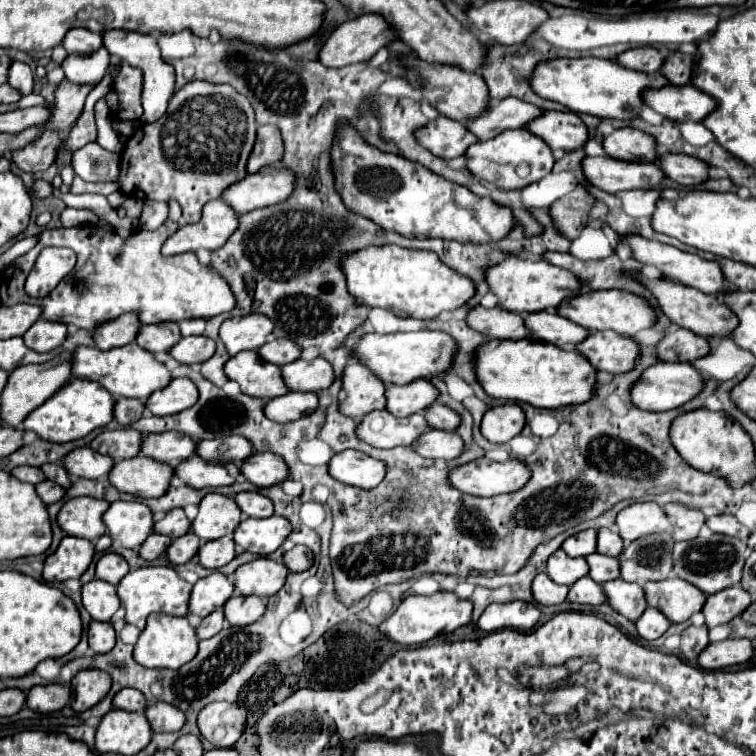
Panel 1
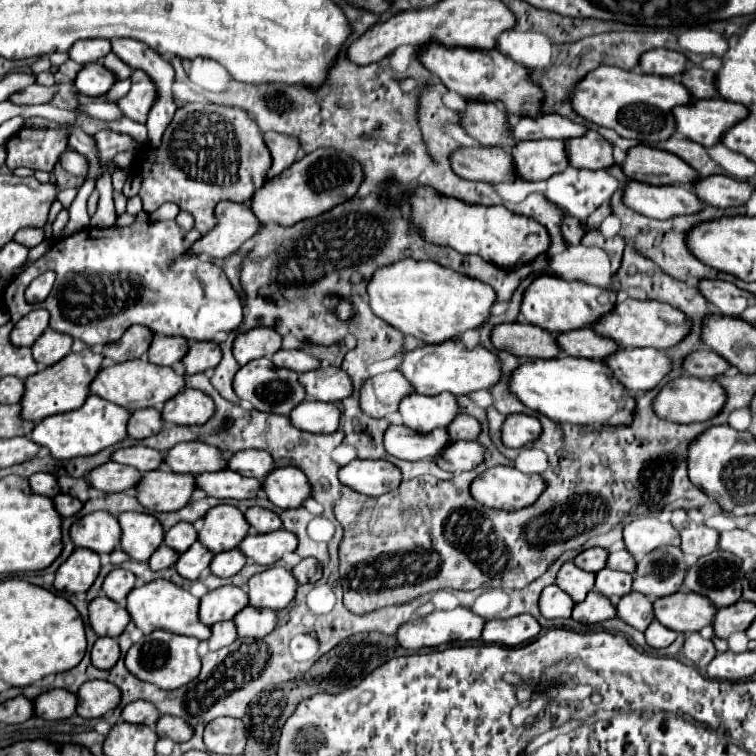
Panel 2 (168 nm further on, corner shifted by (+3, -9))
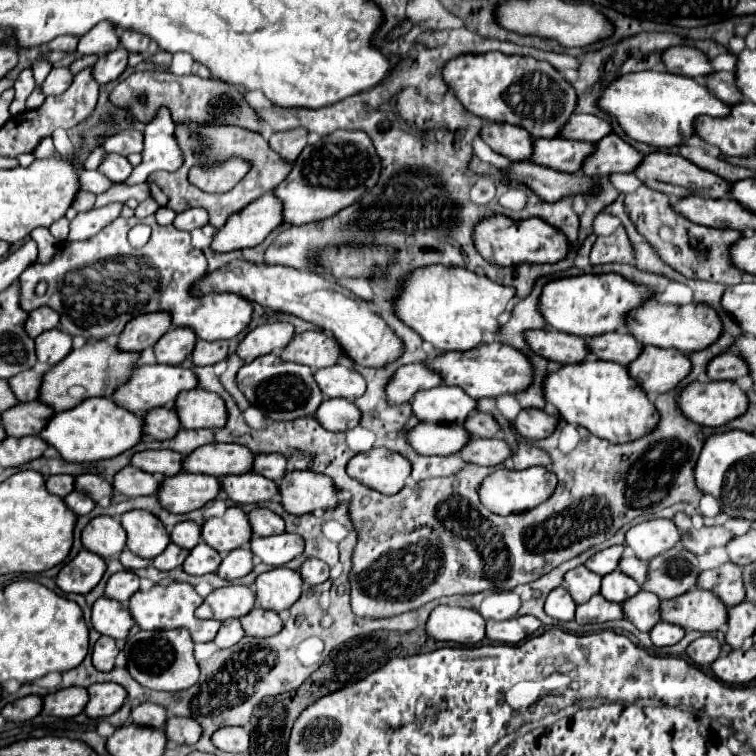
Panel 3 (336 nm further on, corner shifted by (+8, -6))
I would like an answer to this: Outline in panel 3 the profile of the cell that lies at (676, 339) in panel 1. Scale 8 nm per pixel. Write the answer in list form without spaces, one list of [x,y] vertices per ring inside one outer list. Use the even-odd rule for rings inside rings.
[[[728,350],[708,362],[706,374],[710,380],[736,380],[740,376],[746,376],[746,366],[742,364],[740,356]]]

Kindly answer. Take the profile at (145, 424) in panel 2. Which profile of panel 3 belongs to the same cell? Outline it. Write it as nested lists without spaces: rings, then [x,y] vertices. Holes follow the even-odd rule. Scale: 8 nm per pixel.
[[[166,406],[152,408],[142,416],[142,420],[144,420],[142,434],[154,440],[168,440],[170,436],[174,436],[174,432],[178,432],[178,426],[180,426],[176,412]]]

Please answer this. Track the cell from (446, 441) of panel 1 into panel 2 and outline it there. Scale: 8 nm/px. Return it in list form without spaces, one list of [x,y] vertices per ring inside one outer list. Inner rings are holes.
[[[453,441],[435,461],[451,473],[471,471],[485,461],[485,447],[479,441]]]

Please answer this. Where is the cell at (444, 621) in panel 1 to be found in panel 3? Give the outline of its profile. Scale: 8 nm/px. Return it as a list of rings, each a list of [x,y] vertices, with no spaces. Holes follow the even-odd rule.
[[[436,606],[426,622],[426,632],[434,640],[476,644],[484,638],[486,620],[472,608]]]

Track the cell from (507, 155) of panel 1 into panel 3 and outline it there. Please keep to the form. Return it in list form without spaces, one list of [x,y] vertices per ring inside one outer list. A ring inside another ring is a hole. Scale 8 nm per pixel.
[[[536,138],[532,142],[532,162],[558,170],[558,172],[578,172],[582,166],[582,156],[594,148],[588,142],[562,140],[562,138]]]

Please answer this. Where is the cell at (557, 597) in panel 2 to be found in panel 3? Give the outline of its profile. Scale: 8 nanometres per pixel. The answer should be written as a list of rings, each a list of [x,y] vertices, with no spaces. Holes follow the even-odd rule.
[[[564,586],[554,588],[544,604],[544,612],[556,620],[572,620],[574,618],[574,600],[570,598],[570,594],[566,592]]]

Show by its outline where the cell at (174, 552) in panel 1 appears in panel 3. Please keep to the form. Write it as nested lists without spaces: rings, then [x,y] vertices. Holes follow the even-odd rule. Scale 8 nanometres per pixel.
[[[200,542],[190,550],[188,558],[182,564],[182,570],[194,576],[202,576],[208,572],[216,572],[220,562],[222,562],[220,554],[214,552],[214,548],[210,548],[206,542]]]

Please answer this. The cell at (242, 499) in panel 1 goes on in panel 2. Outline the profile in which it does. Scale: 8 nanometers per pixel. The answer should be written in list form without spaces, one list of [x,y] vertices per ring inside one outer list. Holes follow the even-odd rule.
[[[249,507],[245,511],[245,517],[247,517],[249,525],[259,533],[271,533],[271,531],[277,531],[283,527],[281,519],[273,511],[263,509],[263,507]]]

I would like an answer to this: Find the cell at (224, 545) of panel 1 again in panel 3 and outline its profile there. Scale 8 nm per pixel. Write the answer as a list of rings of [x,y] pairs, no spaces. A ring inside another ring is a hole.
[[[238,548],[222,558],[218,576],[224,580],[236,580],[246,576],[252,570],[252,552],[248,548]]]

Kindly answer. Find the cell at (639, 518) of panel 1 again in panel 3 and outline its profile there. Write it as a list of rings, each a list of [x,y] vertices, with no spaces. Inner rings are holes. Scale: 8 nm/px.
[[[666,518],[640,522],[626,532],[626,546],[630,546],[640,560],[650,560],[658,556],[658,552],[670,550],[678,540],[678,528],[672,520]]]

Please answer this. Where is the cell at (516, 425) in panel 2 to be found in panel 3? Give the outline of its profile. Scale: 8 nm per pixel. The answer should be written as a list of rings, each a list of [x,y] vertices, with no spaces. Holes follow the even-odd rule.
[[[536,408],[520,410],[520,414],[514,420],[516,432],[526,440],[548,438],[554,432],[556,424],[558,424],[556,414],[546,414],[544,410],[536,410]]]

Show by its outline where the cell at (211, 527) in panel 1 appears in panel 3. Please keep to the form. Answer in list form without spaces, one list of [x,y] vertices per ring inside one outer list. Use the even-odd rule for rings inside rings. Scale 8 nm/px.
[[[230,506],[222,516],[212,516],[202,524],[202,540],[212,546],[220,556],[240,548],[252,536],[246,512]]]

